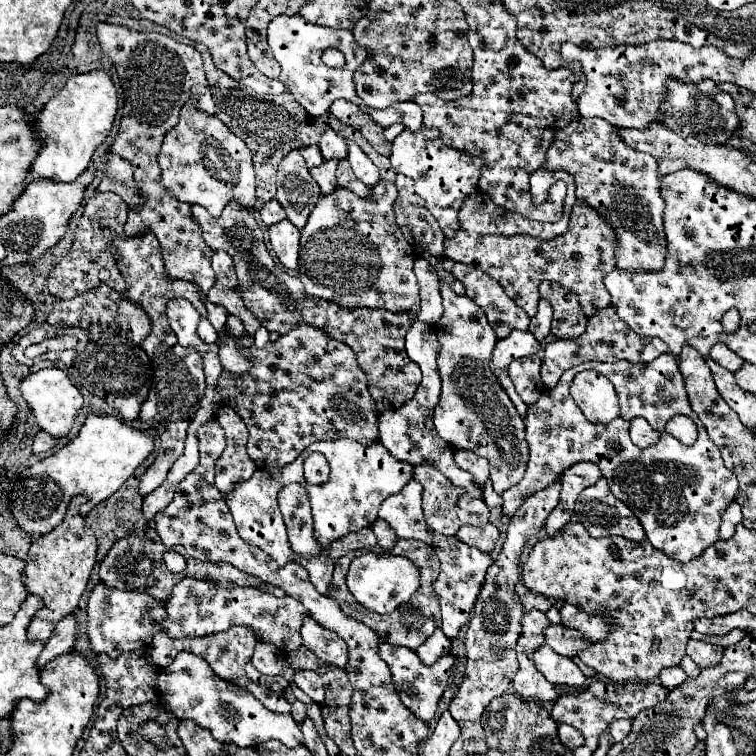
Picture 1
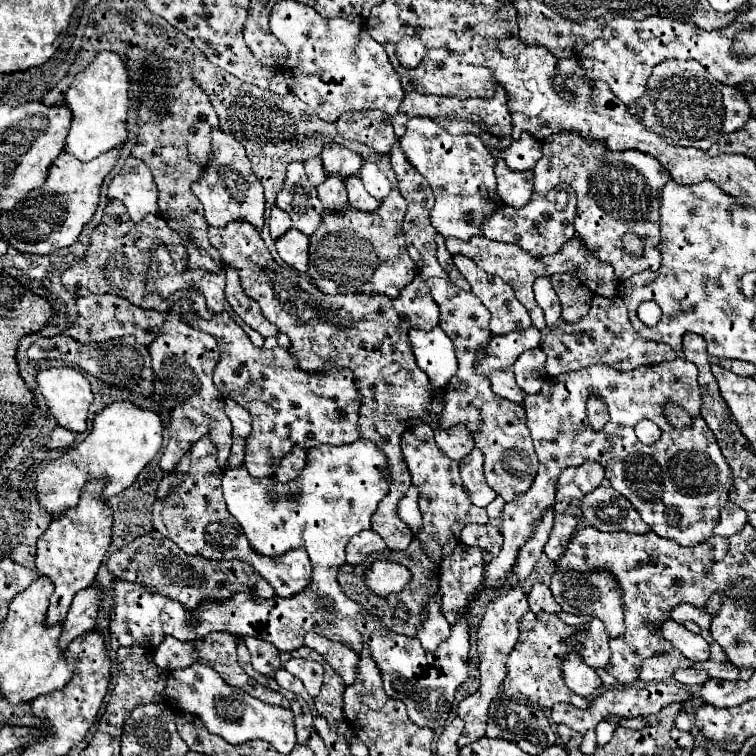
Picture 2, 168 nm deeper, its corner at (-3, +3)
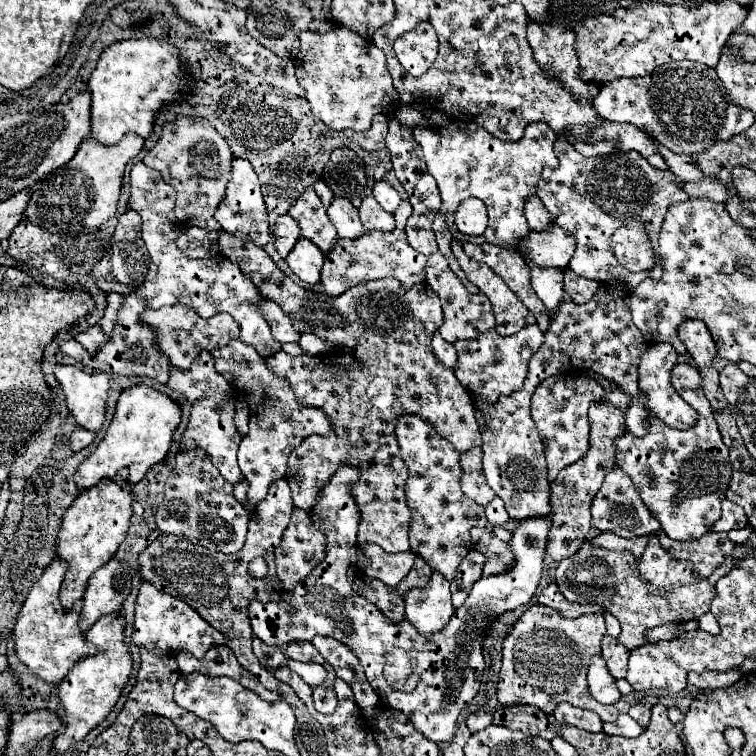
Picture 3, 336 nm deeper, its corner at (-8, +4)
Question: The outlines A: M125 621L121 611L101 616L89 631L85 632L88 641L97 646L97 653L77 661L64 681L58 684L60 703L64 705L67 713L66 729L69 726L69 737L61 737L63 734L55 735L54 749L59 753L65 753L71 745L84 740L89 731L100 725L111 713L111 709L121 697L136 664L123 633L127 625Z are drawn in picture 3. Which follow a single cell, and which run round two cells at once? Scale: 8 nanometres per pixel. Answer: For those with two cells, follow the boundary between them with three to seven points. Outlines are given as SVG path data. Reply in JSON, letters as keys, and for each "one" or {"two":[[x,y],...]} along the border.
{"A":"one"}

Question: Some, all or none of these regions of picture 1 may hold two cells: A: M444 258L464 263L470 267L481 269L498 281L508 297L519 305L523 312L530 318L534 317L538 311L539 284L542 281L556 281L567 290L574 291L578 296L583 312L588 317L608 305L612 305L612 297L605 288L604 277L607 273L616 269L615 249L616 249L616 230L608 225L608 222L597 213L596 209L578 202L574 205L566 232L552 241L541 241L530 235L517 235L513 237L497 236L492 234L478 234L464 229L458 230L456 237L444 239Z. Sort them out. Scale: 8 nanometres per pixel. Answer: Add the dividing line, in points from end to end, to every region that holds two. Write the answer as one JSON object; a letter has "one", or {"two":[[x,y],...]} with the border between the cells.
{"A":"one"}

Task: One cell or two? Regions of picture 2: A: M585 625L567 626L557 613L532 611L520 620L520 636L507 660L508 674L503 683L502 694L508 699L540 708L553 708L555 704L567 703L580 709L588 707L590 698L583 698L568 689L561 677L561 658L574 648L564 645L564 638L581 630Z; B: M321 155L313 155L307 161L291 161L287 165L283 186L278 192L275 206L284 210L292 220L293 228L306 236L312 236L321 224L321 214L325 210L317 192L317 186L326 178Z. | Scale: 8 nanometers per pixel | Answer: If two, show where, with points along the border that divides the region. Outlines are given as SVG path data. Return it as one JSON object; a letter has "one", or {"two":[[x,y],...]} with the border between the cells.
{"A":"one","B":{"two":[[303,161],[305,174],[316,187]]}}

